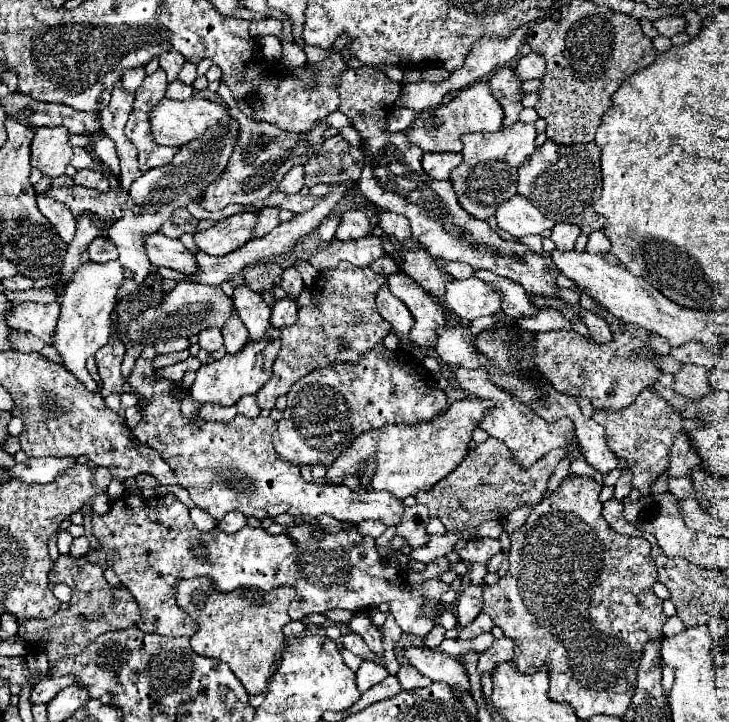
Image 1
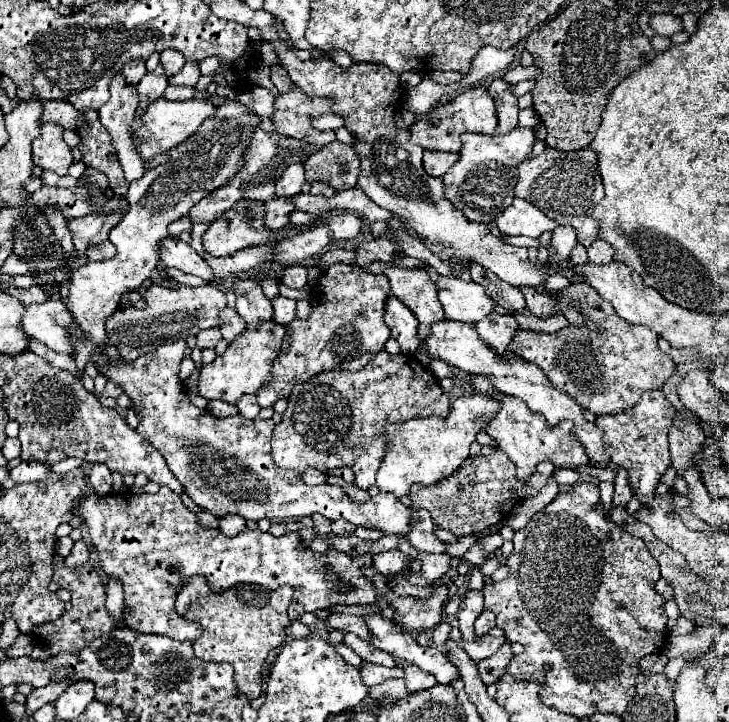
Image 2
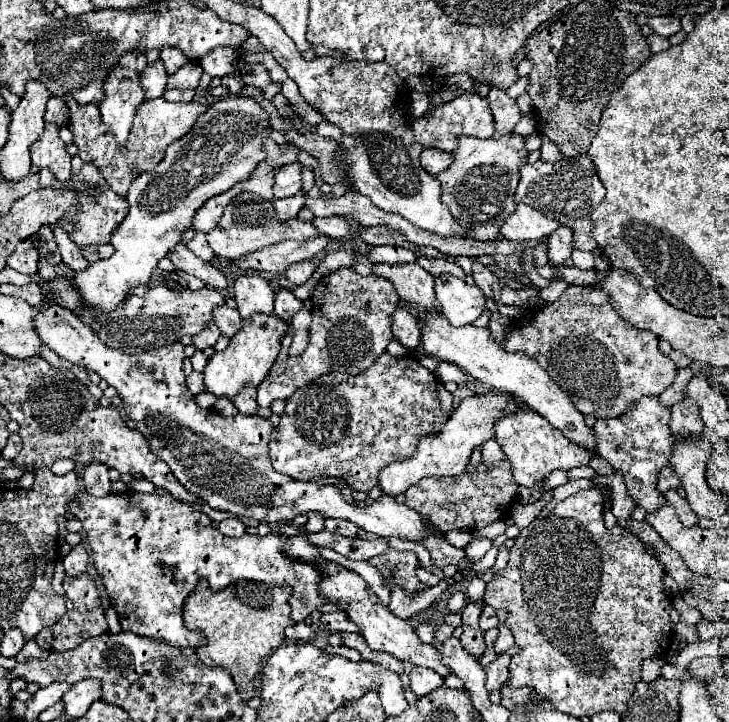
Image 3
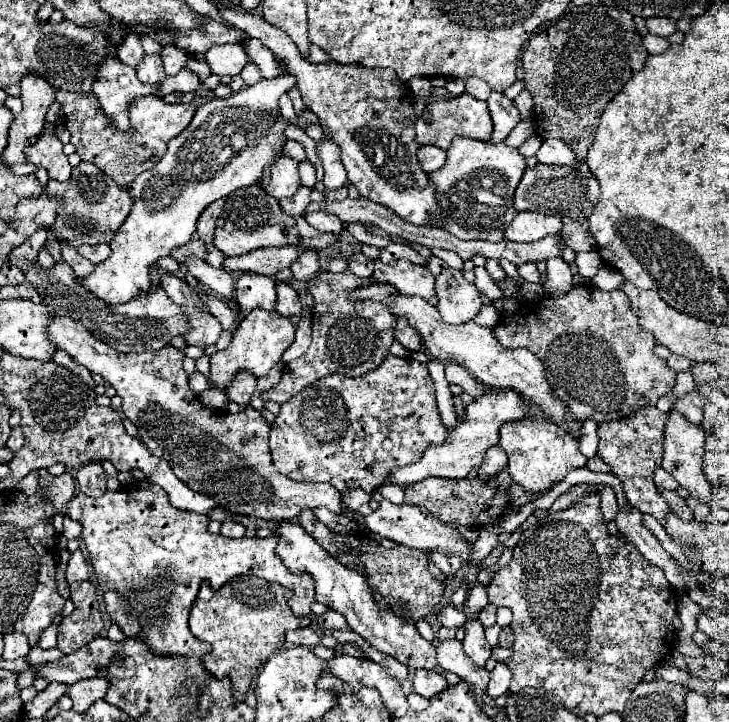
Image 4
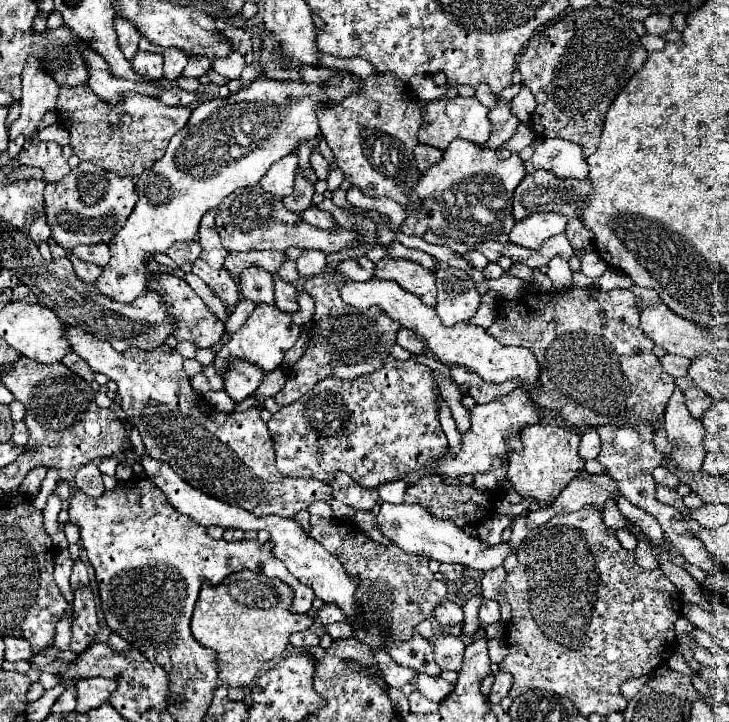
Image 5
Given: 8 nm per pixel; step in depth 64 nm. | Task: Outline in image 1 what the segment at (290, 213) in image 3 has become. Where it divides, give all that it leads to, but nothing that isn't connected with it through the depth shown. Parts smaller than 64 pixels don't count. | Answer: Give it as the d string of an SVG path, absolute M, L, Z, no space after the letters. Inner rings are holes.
M264 206L258 216L258 222L256 222L256 238L266 236L278 224L280 224L280 208Z

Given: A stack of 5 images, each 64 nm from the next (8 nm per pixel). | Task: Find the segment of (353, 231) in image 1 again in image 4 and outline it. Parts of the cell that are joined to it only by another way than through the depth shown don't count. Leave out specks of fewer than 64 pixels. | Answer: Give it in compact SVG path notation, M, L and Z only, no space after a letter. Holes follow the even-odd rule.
M318 210L318 212L306 212L304 218L306 218L306 222L308 222L312 228L316 228L316 230L320 230L320 232L340 234L342 228L344 228L342 222L336 220L336 216L328 214L328 212L324 212L324 210Z

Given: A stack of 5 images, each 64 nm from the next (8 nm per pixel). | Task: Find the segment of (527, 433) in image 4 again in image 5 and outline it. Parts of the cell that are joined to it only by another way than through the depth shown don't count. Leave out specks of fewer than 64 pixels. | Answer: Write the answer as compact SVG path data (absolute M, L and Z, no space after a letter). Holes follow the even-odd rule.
M528 426L522 430L522 452L512 452L508 458L508 480L516 488L516 492L524 498L532 498L538 504L552 506L560 492L566 488L570 480L576 478L576 474L584 468L584 460L578 456L580 436L572 430L560 428L560 426Z

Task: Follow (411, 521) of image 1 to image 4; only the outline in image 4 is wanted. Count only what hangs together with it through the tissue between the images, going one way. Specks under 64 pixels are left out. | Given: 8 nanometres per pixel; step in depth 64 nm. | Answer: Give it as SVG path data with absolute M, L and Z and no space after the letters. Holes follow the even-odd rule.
M432 552L430 560L440 568L440 572L444 574L456 574L462 568L460 558L446 558L442 552Z

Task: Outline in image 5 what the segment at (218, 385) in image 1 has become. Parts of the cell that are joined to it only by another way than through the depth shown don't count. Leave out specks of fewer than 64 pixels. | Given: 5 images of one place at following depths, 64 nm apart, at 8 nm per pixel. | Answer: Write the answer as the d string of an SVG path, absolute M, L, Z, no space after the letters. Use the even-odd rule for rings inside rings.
M258 304L254 314L242 324L242 328L238 332L234 332L228 340L228 344L224 344L218 352L216 352L216 360L214 360L214 368L218 374L224 372L228 358L230 356L240 356L246 358L250 362L254 362L256 366L260 366L264 372L276 370L282 364L282 358L286 354L286 350L290 350L296 340L300 336L300 326L296 326L290 318L290 314L280 312L276 306L270 304Z

